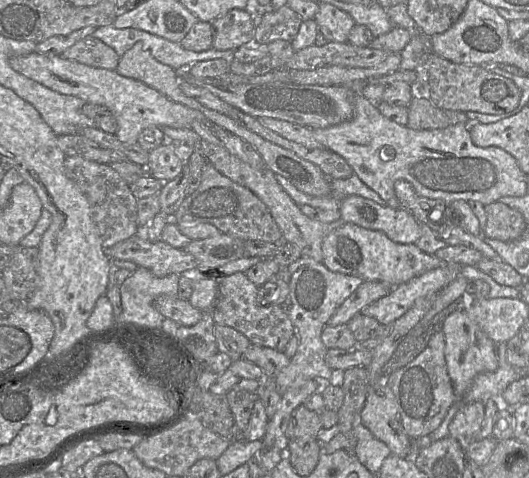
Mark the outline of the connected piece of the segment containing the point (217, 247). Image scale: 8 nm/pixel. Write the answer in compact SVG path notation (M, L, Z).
M221 233L215 237L209 237L201 240L192 240L184 250L191 254L197 263L197 270L203 274L208 274L210 270L245 257L244 243L240 238Z

